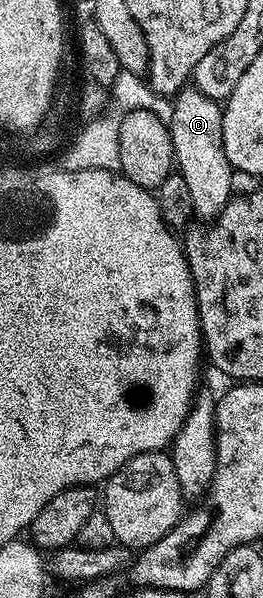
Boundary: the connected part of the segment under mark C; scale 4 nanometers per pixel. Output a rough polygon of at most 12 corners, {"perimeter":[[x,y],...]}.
{"perimeter":[[194,86],[172,100],[174,168],[194,213],[215,221],[234,195],[223,107]]}

